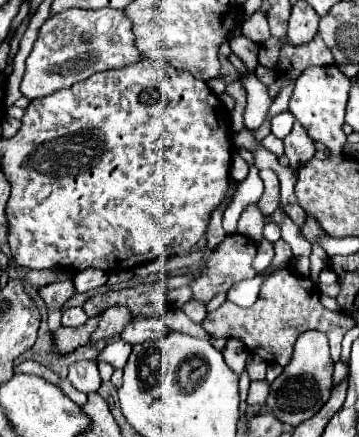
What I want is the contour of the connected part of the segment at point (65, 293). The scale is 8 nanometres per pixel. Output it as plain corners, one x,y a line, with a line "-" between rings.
70,279
66,281
56,281
56,283
50,283
50,285
44,285
40,289
40,297
44,299
44,303
48,305
48,327
50,331
56,331
62,327
62,311
60,307
72,297
74,293
74,283

